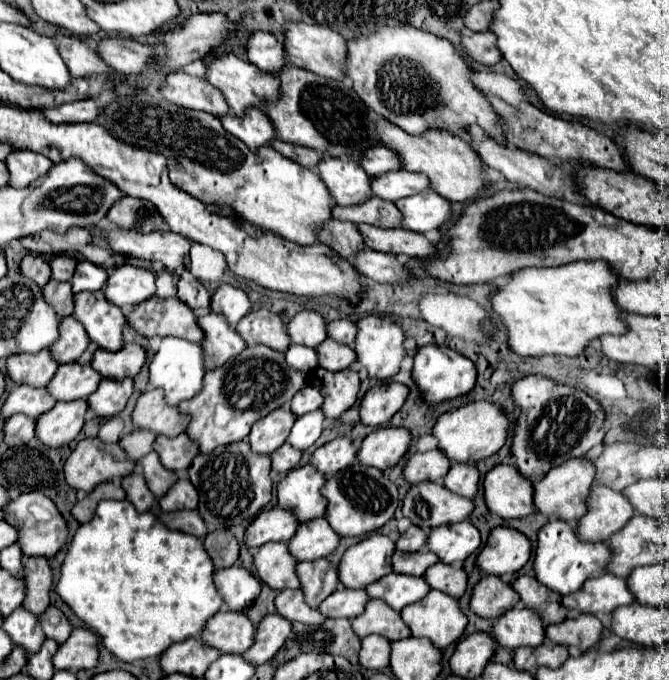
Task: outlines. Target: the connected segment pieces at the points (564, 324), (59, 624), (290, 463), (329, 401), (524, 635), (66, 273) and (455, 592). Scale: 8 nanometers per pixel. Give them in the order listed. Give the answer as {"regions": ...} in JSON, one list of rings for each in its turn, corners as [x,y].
{"regions":[[[[570,262],[552,268],[524,268],[492,294],[492,308],[508,328],[508,344],[520,356],[580,356],[590,340],[604,334],[624,334],[628,328],[622,310],[612,296],[620,278],[608,262]]],[[[48,606],[40,616],[38,616],[38,622],[46,634],[46,638],[52,638],[56,640],[58,644],[62,644],[68,634],[72,632],[72,626],[70,622],[66,620],[66,616],[56,608],[56,606]]],[[[286,442],[276,452],[272,452],[272,456],[270,456],[272,470],[280,472],[280,474],[282,472],[290,472],[300,462],[300,458],[302,458],[302,452],[292,450],[292,446],[288,446],[288,442]]],[[[346,368],[340,372],[324,372],[320,378],[320,392],[322,392],[322,412],[326,418],[340,418],[358,396],[360,378],[356,368]]],[[[516,606],[502,614],[492,626],[492,638],[500,648],[516,650],[520,646],[536,648],[544,642],[544,624],[532,610]]],[[[54,256],[50,260],[50,270],[52,270],[52,278],[54,280],[60,280],[60,282],[66,282],[72,278],[74,274],[74,268],[76,268],[76,260],[68,258],[68,256]]],[[[436,562],[434,566],[430,566],[424,572],[424,580],[428,582],[430,588],[442,590],[444,594],[460,598],[464,594],[464,590],[466,590],[468,576],[466,576],[466,572],[458,564],[444,566],[442,562]]]]}

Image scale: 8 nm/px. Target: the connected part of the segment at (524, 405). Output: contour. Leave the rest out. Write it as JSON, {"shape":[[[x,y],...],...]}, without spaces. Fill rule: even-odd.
{"shape":[[[526,376],[512,386],[512,400],[520,408],[512,436],[512,456],[520,474],[530,482],[538,482],[550,468],[566,460],[584,458],[590,448],[604,440],[604,410],[578,388],[558,384],[546,376]]]}

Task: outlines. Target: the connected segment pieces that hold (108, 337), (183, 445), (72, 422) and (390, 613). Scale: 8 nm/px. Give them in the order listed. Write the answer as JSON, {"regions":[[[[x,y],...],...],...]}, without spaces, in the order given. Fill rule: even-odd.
{"regions":[[[[102,290],[80,292],[74,296],[72,316],[86,328],[88,338],[96,342],[102,350],[116,352],[124,346],[122,328],[126,324],[124,312],[112,306]]],[[[186,434],[176,438],[156,438],[154,450],[158,452],[160,462],[174,472],[186,470],[194,456],[198,456],[198,446]]],[[[84,400],[56,402],[56,406],[36,418],[36,436],[50,448],[72,442],[84,426],[88,404]]],[[[380,600],[366,602],[364,612],[352,620],[352,630],[358,638],[380,634],[388,640],[402,640],[410,636],[410,630],[402,622],[400,612],[392,610],[386,602],[380,602]]]]}

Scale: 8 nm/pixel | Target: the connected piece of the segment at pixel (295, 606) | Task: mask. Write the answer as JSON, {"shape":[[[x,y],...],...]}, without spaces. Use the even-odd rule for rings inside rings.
{"shape":[[[280,590],[274,598],[274,606],[276,606],[276,612],[288,622],[302,622],[302,624],[324,622],[324,616],[318,610],[306,606],[300,590]]]}

